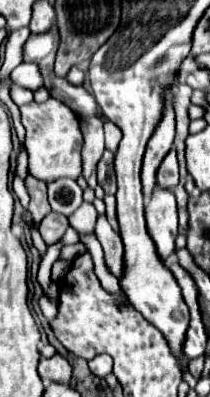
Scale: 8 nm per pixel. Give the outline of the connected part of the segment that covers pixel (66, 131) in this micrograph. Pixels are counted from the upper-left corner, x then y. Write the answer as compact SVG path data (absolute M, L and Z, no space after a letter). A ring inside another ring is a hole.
M50 97L46 103L28 103L20 107L22 125L26 127L26 153L28 153L28 169L30 175L52 183L62 177L78 179L82 175L82 133L78 127L78 117L72 109Z

